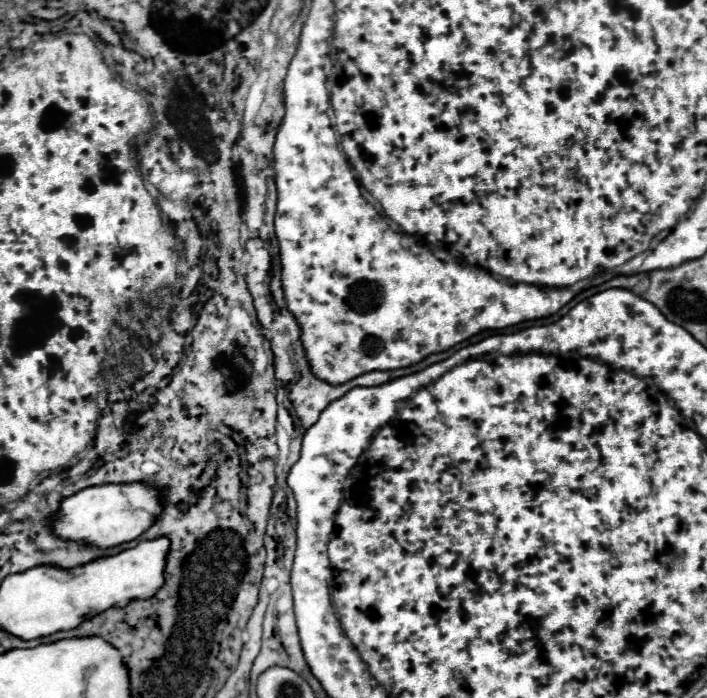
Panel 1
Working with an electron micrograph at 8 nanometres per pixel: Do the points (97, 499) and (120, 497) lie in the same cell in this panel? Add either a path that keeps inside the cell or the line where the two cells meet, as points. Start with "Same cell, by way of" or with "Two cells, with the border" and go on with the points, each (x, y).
Same cell, by way of (108, 504)

